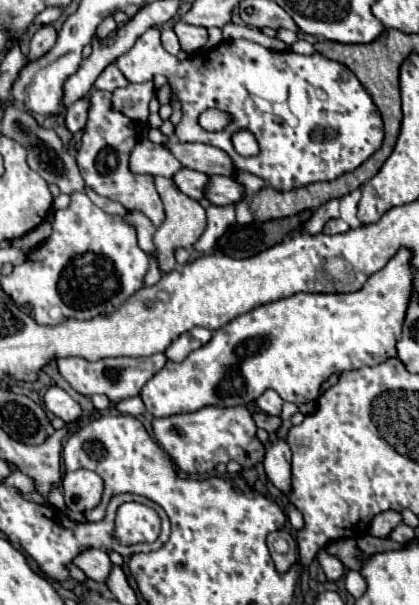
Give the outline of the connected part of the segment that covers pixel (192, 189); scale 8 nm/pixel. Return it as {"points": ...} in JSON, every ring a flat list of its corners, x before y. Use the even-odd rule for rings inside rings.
{"points":[[181,169,173,175,175,185,179,187,179,191,183,191,185,195,189,195,191,199,203,199,203,187,207,187,207,175,199,175,199,171,191,171,191,169]]}

